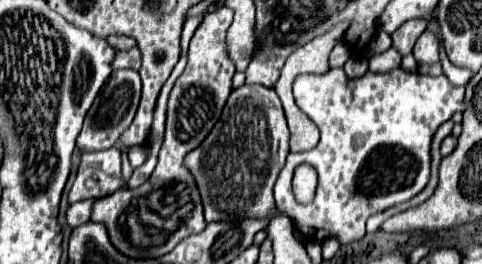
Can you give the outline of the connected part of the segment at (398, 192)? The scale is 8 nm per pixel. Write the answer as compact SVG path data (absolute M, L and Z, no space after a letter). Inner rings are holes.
M397 67L397 69L389 71L389 73L371 73L371 71L367 71L365 77L353 79L353 81L345 77L343 69L329 69L329 73L323 73L321 77L317 77L317 75L297 75L295 81L293 81L293 95L295 95L295 103L299 105L299 109L301 109L315 125L319 125L319 129L321 129L321 139L319 139L317 147L313 147L313 149L309 149L309 151L303 151L303 153L289 153L289 155L287 155L287 161L285 161L285 165L283 165L283 169L281 169L279 177L277 177L273 195L275 195L277 209L285 211L285 213L293 219L295 229L301 231L309 241L319 241L319 243L325 241L327 237L339 237L341 243L359 241L359 239L363 239L363 235L365 235L365 221L369 219L369 215L379 213L379 211L385 211L385 209L389 209L389 207L393 207L393 205L397 205L397 203L409 201L411 197L415 197L417 193L421 193L423 187L429 183L429 175L431 175L431 139L433 139L435 131L439 129L441 123L449 121L449 119L453 117L453 113L457 113L457 111L463 113L463 111L465 111L465 101L463 101L463 99L465 99L465 87L455 87L455 85L451 85L449 79L447 79L445 75L429 77L429 75L421 75L421 73L409 73L409 71L401 69L401 67ZM303 163L311 165L311 167L317 171L317 179L319 179L319 181L317 181L315 197L313 197L313 201L307 203L307 205L299 203L299 201L295 199L295 195L293 195L293 185L291 185L295 169L297 169L299 165L303 165Z

